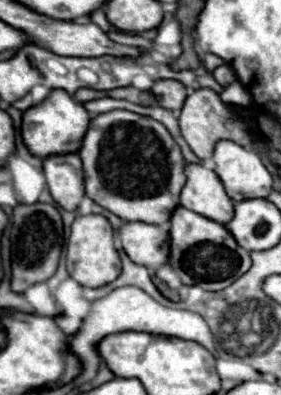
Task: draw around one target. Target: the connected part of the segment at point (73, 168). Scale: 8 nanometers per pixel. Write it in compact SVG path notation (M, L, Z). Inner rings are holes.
M78 154L48 156L44 160L44 176L56 204L64 210L76 210L84 198L82 160Z

